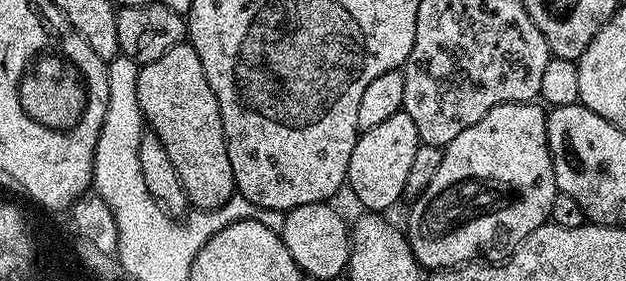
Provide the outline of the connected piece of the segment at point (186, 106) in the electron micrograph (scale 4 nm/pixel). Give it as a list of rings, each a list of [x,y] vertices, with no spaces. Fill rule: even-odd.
[[[182,41],[170,48],[170,52],[158,56],[158,60],[141,65],[138,72],[138,104],[144,113],[145,123],[156,133],[158,140],[166,144],[166,156],[170,156],[170,164],[174,164],[178,171],[178,180],[182,180],[189,203],[197,210],[213,210],[226,204],[226,200],[230,200],[236,193],[234,172],[226,152],[218,100],[206,80],[206,72],[202,72],[202,60],[198,60],[198,52],[194,52],[192,45]]]

